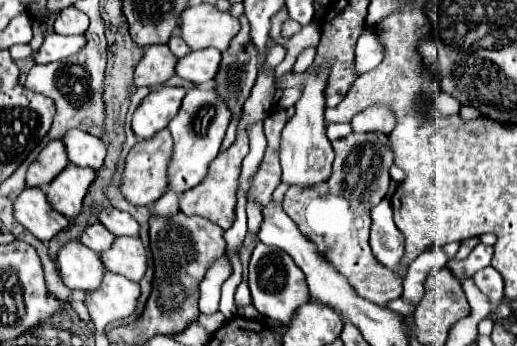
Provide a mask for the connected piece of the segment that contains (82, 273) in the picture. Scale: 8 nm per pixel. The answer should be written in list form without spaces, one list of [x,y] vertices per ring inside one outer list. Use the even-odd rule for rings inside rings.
[[[79,241],[65,243],[57,253],[57,267],[69,289],[93,291],[103,277],[103,263],[95,251]]]

